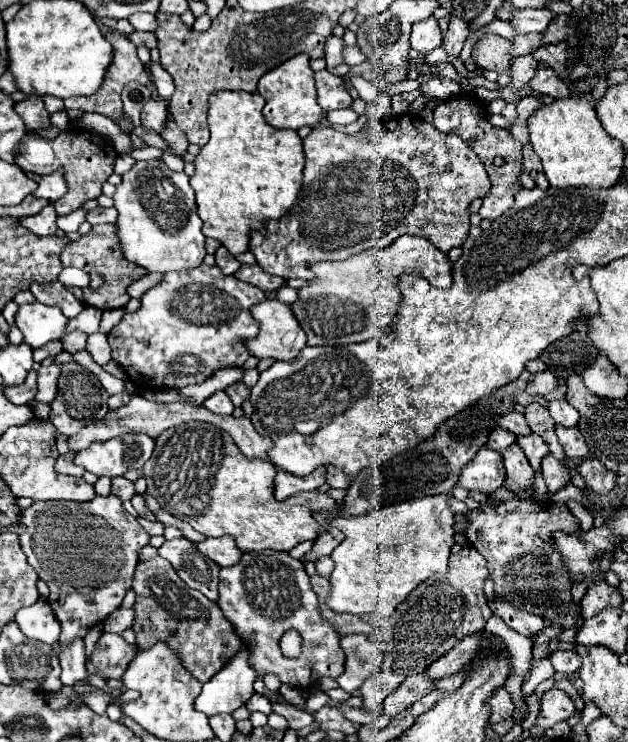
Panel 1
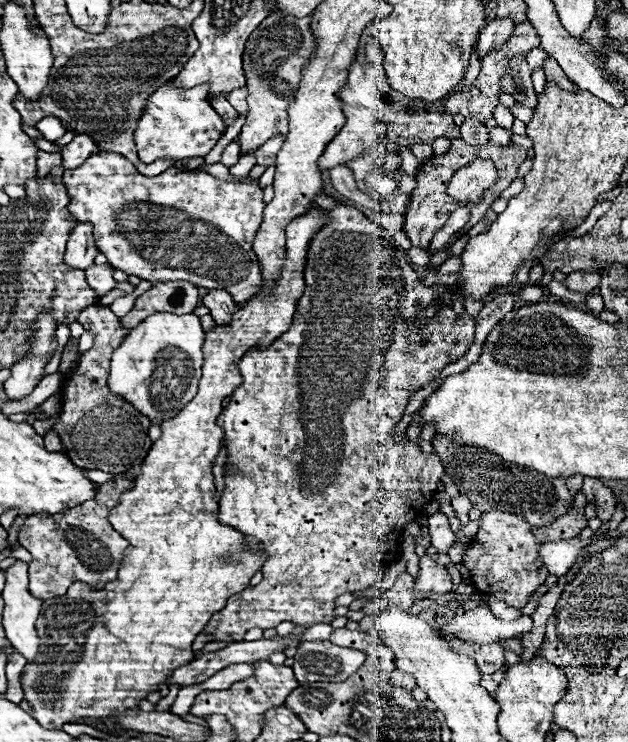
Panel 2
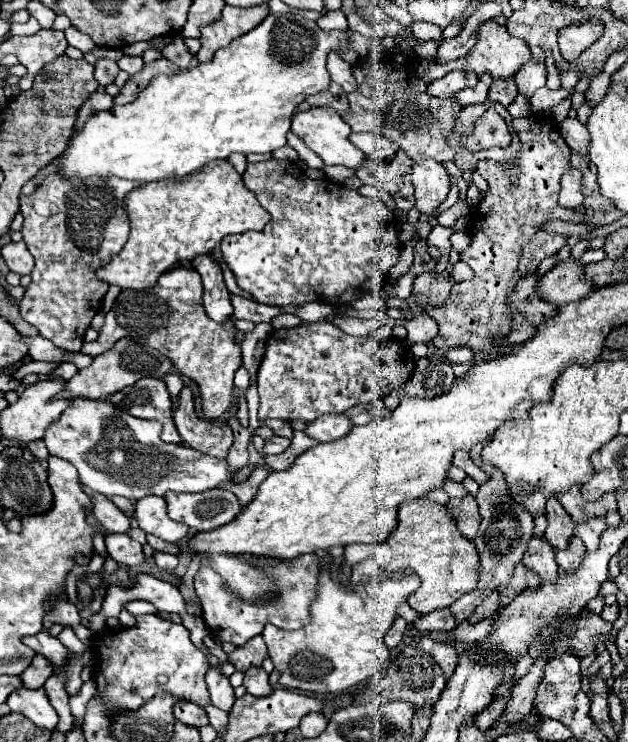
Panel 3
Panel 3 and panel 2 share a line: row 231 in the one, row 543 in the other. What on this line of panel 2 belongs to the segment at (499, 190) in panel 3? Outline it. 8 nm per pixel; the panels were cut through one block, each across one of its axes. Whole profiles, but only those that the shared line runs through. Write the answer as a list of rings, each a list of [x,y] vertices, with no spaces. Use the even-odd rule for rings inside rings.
[[[570,508],[564,516],[558,516],[550,526],[538,526],[538,528],[530,526],[518,514],[492,510],[482,514],[480,518],[480,528],[470,542],[470,548],[466,550],[464,566],[470,570],[472,584],[476,590],[488,594],[490,598],[504,600],[508,606],[524,608],[528,598],[548,578],[546,566],[538,558],[540,544],[574,538],[586,526],[588,526],[588,518],[584,516],[584,510],[576,510],[576,508]]]

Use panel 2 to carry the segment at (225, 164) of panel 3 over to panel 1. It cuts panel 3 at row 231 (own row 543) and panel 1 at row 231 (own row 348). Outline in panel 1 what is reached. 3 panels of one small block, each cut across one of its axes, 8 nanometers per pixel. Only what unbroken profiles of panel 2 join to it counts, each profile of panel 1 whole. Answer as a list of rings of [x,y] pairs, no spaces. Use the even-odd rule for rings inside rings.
[[[216,92],[208,98],[208,128],[210,140],[200,148],[200,154],[194,160],[194,176],[190,178],[190,186],[196,192],[198,216],[204,222],[204,236],[216,238],[238,256],[248,250],[248,240],[252,230],[260,230],[264,220],[282,218],[290,206],[294,204],[300,184],[302,184],[302,168],[304,168],[304,152],[302,138],[294,130],[278,130],[266,124],[262,96],[248,92]]]

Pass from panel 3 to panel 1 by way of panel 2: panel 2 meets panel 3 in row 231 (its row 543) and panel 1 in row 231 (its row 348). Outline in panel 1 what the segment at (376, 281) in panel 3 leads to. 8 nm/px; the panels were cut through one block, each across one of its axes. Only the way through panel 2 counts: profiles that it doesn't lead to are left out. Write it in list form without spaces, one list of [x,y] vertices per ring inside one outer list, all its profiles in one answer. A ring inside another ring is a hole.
[[[416,114],[392,116],[376,125],[370,125],[366,116],[360,116],[354,124],[334,126],[334,130],[316,126],[304,138],[304,154],[304,180],[290,212],[280,220],[266,220],[264,232],[250,234],[250,252],[256,256],[256,262],[266,272],[282,276],[284,280],[312,280],[314,272],[310,264],[346,260],[368,248],[378,248],[380,240],[382,246],[388,246],[402,234],[422,236],[442,252],[448,252],[450,248],[462,246],[468,238],[470,202],[484,198],[486,188],[490,192],[488,174],[474,150],[470,150],[460,136],[444,134]]]

